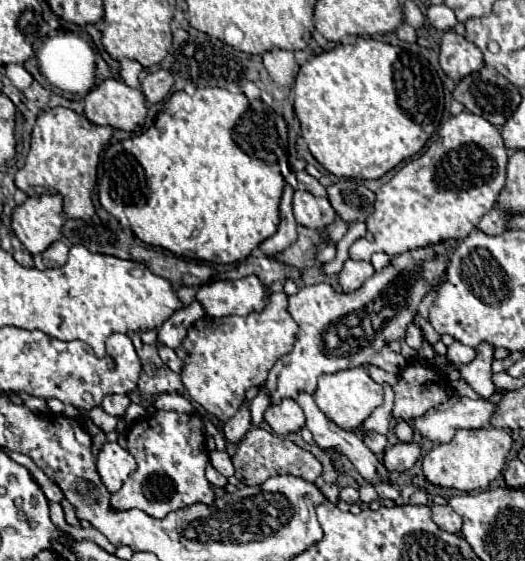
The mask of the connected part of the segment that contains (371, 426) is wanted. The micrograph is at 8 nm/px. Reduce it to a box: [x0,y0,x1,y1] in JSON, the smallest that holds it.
[361,384,393,434]

